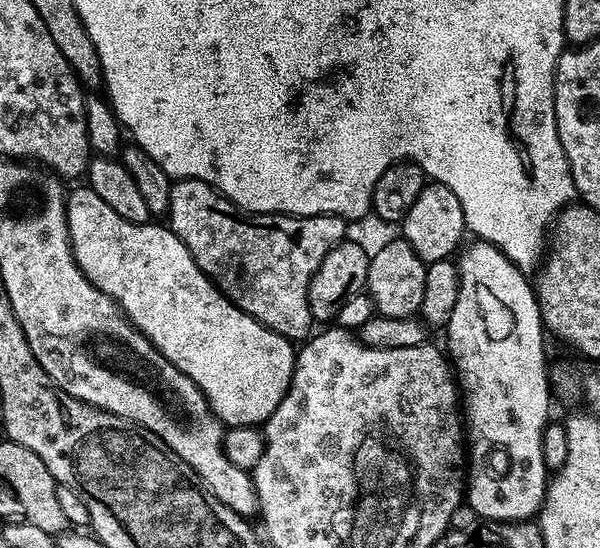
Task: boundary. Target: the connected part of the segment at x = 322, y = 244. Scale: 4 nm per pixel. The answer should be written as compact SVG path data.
M177 179L170 189L166 223L188 246L200 267L260 267L226 287L227 294L244 312L289 341L304 341L313 334L308 280L326 253L345 242L346 223L340 216L259 215L235 207L201 179Z

